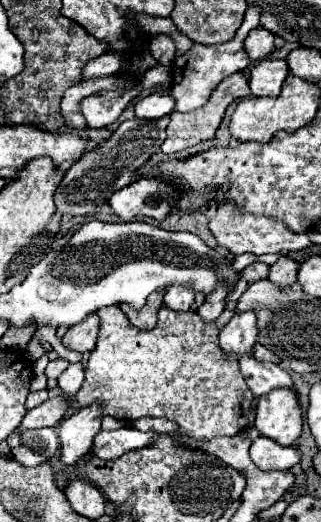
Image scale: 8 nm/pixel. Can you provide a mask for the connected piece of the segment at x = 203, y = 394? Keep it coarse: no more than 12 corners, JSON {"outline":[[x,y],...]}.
{"outline":[[116,305],[76,393],[120,421],[166,417],[194,439],[248,429],[254,395],[222,315],[164,305],[140,331]]}

